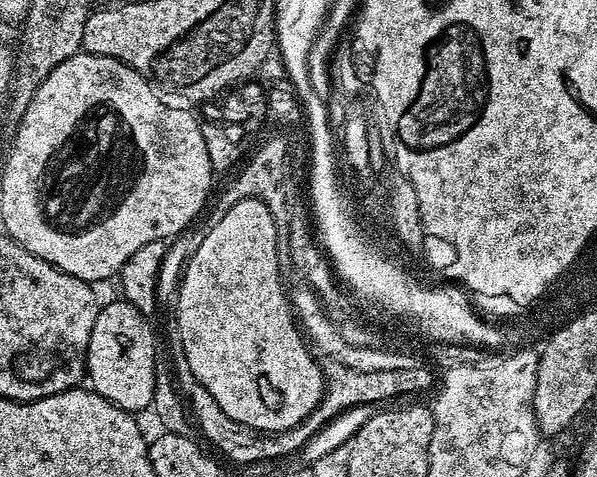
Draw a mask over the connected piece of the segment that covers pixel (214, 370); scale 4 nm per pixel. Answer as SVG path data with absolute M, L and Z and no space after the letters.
M256 196L244 198L230 207L222 220L215 227L207 229L206 237L197 245L189 266L185 269L185 278L181 281L181 290L177 293L177 333L181 336L181 349L185 352L185 361L193 372L192 380L203 386L219 403L219 407L228 417L243 423L251 430L262 433L282 433L291 427L295 427L318 405L325 394L326 377L322 373L322 366L318 358L315 359L309 354L310 346L295 320L294 312L290 308L290 300L286 296L285 287L280 281L279 262L276 258L276 224L272 219L272 211L268 204Z

